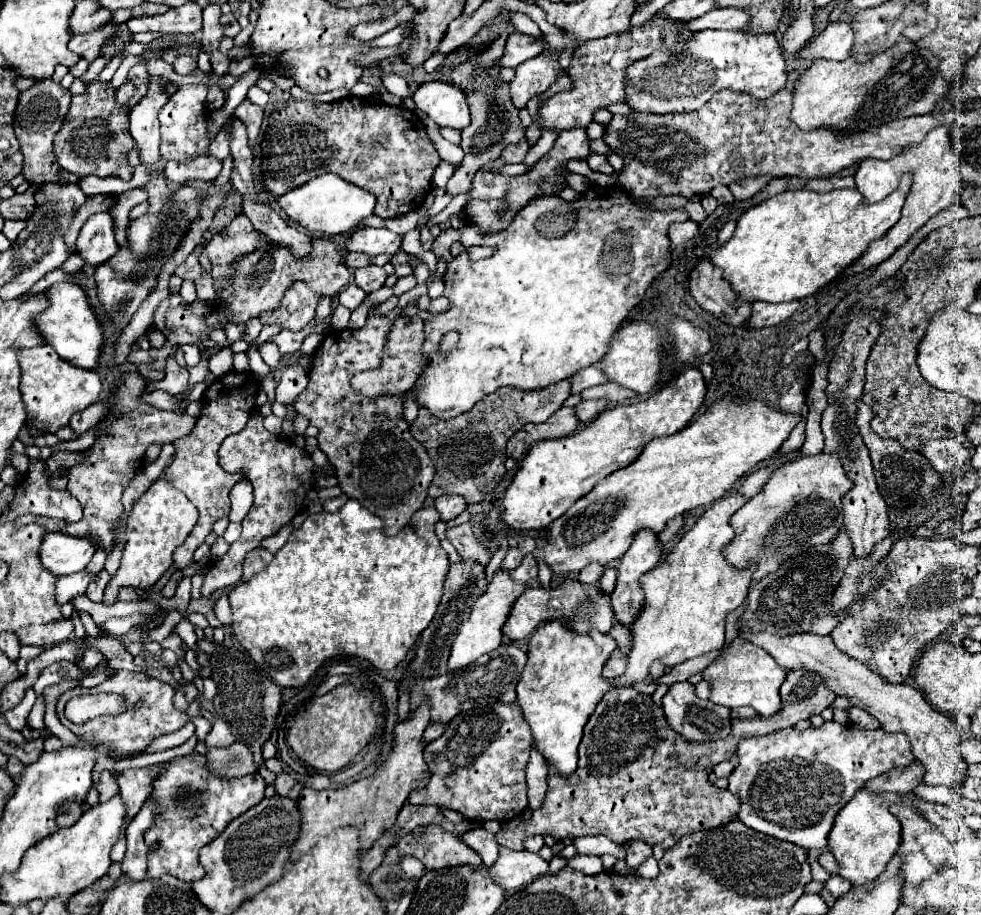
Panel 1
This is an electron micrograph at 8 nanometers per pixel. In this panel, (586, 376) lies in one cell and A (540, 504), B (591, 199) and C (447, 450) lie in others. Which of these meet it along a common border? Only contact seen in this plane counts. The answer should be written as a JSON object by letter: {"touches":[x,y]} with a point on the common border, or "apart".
{"A":"apart","B":{"touches":[583,368]},"C":{"touches":[570,386]}}

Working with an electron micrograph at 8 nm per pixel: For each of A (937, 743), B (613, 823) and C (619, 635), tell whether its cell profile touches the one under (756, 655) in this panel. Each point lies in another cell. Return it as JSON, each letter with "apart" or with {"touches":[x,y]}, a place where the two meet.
{"A":{"touches":[764,650]},"B":{"touches":[775,712]},"C":"apart"}

